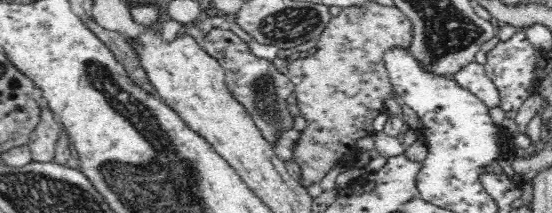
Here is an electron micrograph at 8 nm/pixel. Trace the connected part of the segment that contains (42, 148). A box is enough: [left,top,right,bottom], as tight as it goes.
[28,104,62,162]

